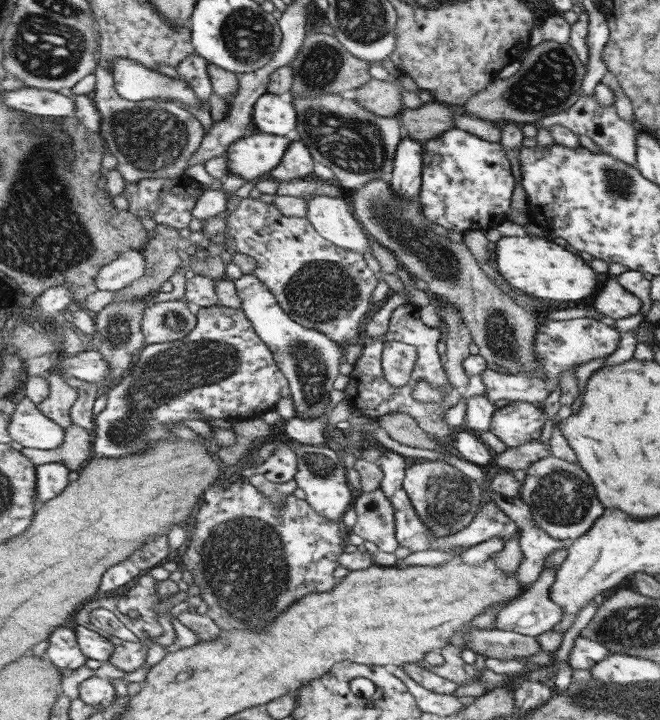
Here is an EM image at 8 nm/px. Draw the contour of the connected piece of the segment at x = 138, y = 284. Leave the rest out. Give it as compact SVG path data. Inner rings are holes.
M157 223L151 232L149 242L141 249L148 262L146 273L132 283L129 290L118 292L113 301L147 299L153 292L159 295L161 286L183 264L183 258L179 256L176 247L179 229Z

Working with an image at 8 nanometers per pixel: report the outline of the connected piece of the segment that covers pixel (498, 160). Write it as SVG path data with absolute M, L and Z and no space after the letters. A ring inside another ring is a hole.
M455 127L423 143L424 171L419 201L424 208L424 215L431 222L447 230L452 240L461 240L467 231L493 229L507 220L517 178L513 176L513 168L501 142L488 142Z

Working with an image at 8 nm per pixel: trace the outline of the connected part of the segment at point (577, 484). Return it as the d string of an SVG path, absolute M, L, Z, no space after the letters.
M553 456L539 460L527 469L519 498L531 509L530 515L537 526L561 540L581 538L591 530L597 518L605 514L595 484L580 464Z

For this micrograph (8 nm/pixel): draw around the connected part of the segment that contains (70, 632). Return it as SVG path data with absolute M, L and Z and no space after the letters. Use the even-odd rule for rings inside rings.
M75 626L57 627L49 638L45 655L60 669L75 670L87 664L88 656L82 651Z

